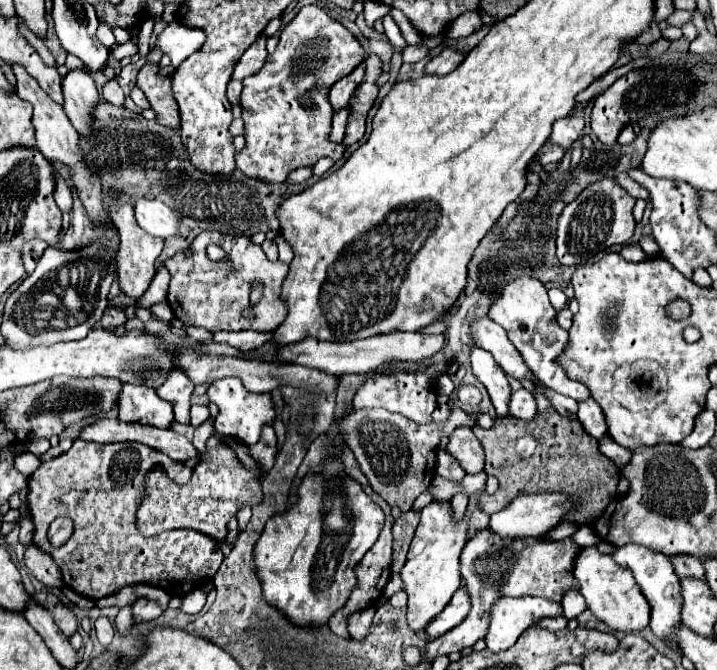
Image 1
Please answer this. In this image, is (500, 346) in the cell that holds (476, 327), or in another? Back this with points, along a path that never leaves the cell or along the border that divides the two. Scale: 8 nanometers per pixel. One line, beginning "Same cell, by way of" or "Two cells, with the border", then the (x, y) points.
Same cell, by way of (486, 338)

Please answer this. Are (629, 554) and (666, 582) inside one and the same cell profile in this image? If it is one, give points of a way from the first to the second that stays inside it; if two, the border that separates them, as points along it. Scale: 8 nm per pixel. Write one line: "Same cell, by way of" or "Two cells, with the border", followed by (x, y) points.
Same cell, by way of (650, 582)

